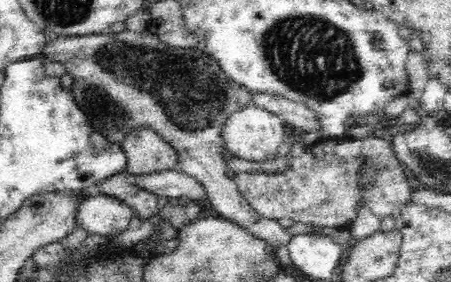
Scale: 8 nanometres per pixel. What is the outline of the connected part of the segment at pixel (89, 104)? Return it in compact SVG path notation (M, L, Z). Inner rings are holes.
M123 30L118 33L102 33L77 36L56 36L56 41L50 43L38 57L50 57L65 65L65 70L74 76L69 87L85 111L89 114L90 122L102 133L109 137L111 143L119 143L132 129L150 127L162 135L166 142L172 144L180 154L180 166L184 173L194 177L205 187L206 199L218 217L234 222L243 227L258 239L268 243L270 250L277 250L287 245L295 233L319 233L337 238L340 245L346 245L352 239L351 230L326 227L320 225L294 222L291 227L284 229L276 220L263 218L243 198L237 189L236 182L226 173L226 160L222 157L223 139L222 127L226 118L233 111L238 111L247 103L251 103L251 91L239 86L229 78L225 71L212 56L197 48L172 47L159 39L152 31L136 33Z

